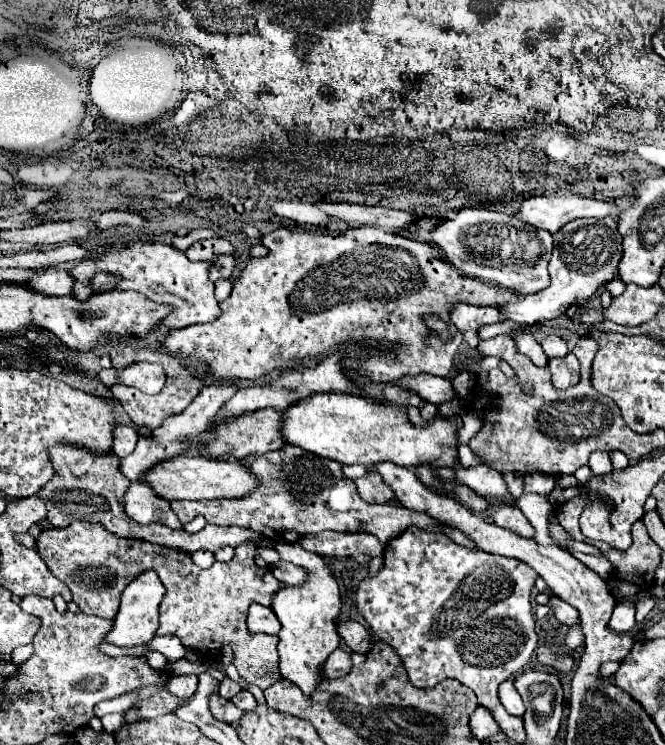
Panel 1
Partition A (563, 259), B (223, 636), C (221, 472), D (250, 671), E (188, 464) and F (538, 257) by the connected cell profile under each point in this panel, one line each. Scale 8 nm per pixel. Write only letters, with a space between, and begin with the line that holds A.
A
B D
C E
F

